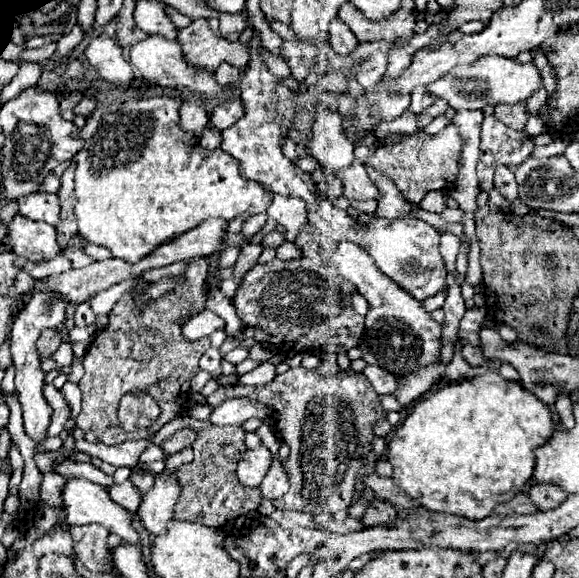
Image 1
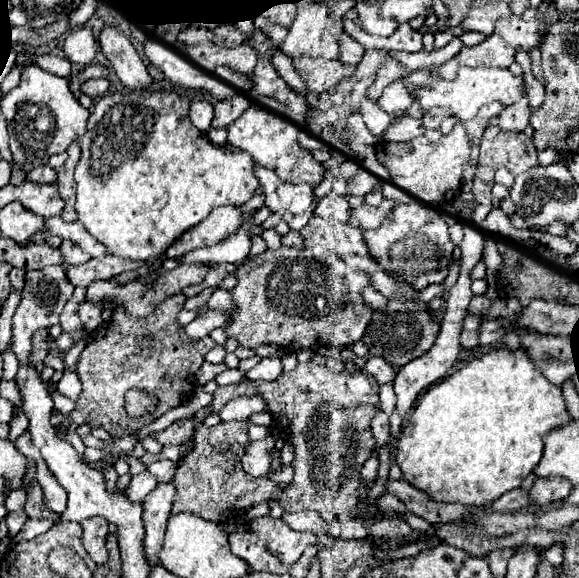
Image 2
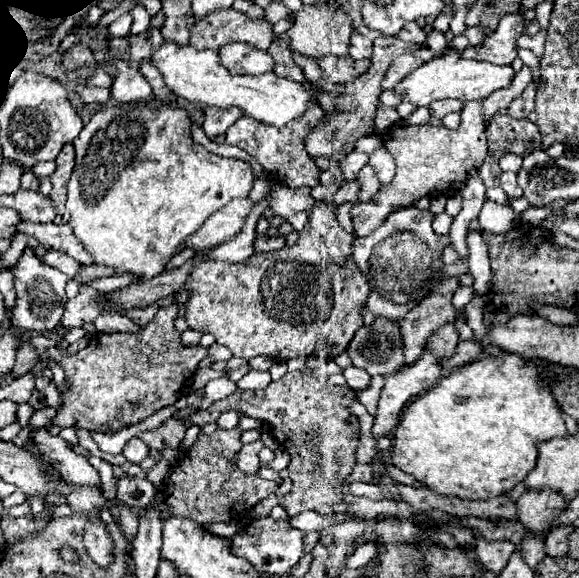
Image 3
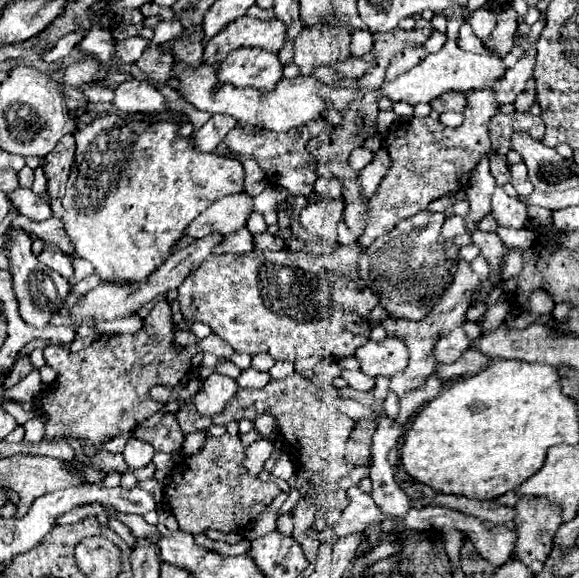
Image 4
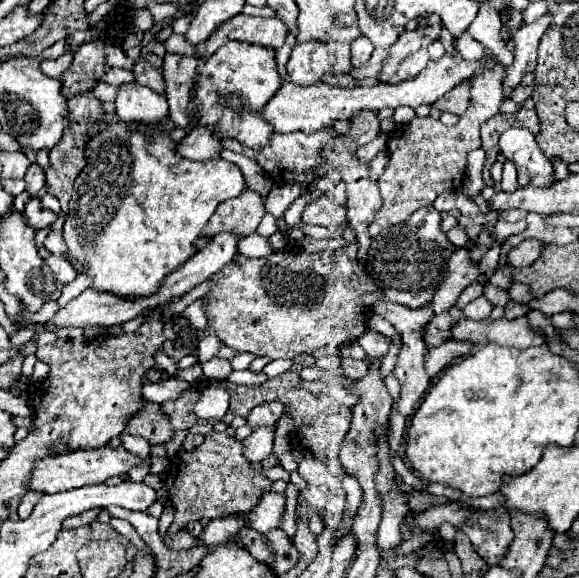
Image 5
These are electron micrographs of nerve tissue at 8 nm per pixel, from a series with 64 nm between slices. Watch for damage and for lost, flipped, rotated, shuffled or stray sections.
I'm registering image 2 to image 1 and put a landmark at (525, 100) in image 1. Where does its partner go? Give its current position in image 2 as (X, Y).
(525, 111)

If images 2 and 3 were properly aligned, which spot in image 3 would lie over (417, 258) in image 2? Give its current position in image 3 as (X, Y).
(404, 267)

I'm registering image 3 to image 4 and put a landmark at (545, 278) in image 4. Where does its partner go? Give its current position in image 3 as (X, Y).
(528, 275)

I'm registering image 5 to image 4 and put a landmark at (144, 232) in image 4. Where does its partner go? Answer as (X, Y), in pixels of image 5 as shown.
(150, 239)

